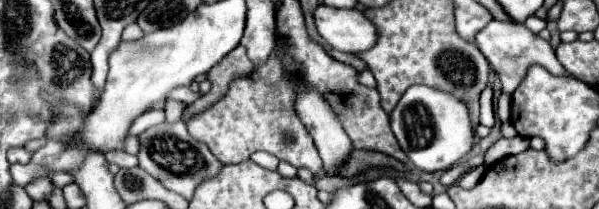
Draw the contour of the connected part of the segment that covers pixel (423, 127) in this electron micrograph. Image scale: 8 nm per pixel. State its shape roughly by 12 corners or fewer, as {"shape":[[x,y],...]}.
{"shape":[[410,86],[390,122],[416,168],[448,170],[476,144],[468,106]]}

